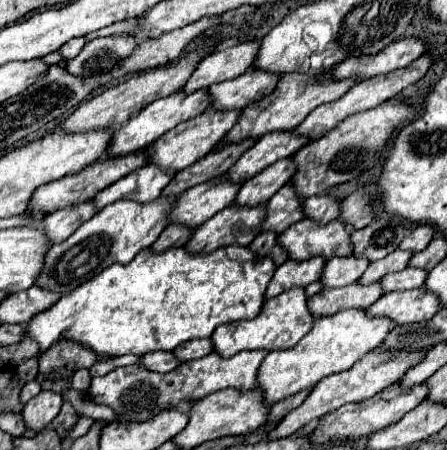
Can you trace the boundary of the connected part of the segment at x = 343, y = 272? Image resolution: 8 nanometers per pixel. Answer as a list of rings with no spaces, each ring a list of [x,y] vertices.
[[[353,256],[331,258],[325,262],[319,282],[323,284],[323,288],[349,286],[349,284],[357,282],[357,278],[365,272],[367,266],[369,266],[369,262],[365,258],[353,258]]]

